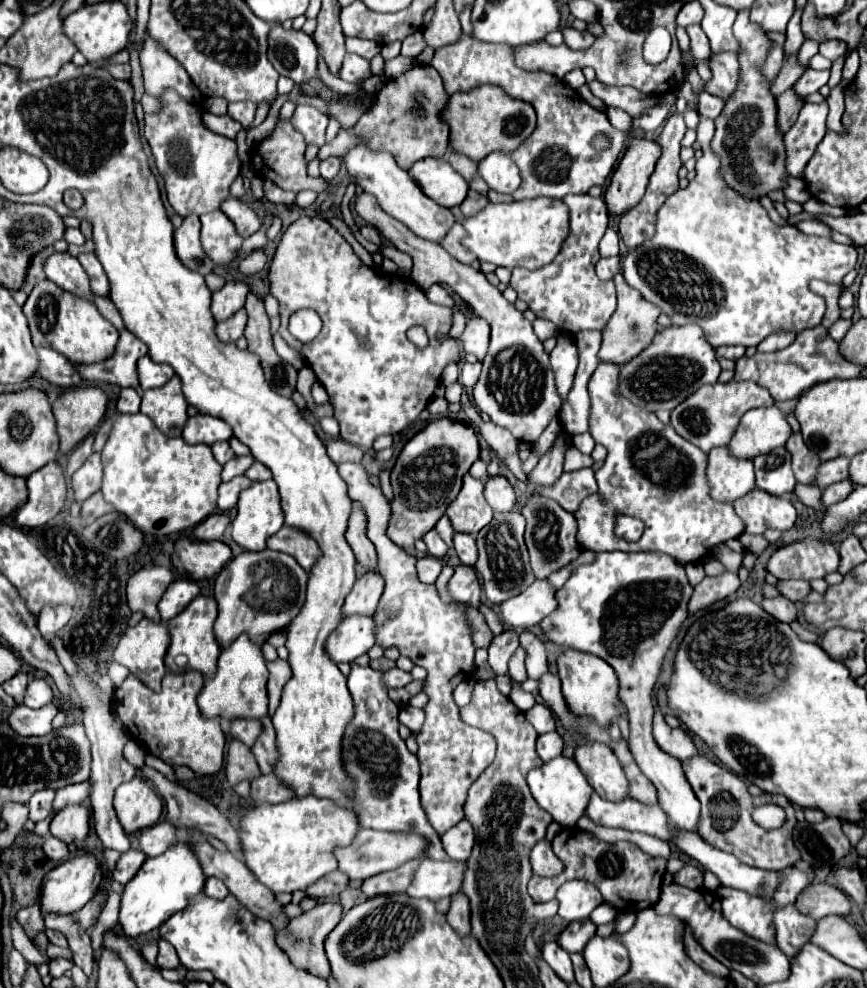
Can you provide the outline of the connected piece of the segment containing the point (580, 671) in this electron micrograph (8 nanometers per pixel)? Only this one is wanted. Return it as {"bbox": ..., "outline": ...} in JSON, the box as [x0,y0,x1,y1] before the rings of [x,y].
{"bbox":[557,650,621,728],"outline":[[[565,650],[559,654],[557,658],[557,668],[559,668],[559,678],[563,684],[563,696],[567,700],[567,706],[571,708],[571,712],[583,716],[591,716],[599,722],[599,726],[607,728],[613,718],[619,718],[621,710],[619,710],[619,698],[617,698],[617,690],[619,690],[619,680],[615,670],[601,660],[599,656],[587,654],[587,652],[575,652],[575,650]]]}

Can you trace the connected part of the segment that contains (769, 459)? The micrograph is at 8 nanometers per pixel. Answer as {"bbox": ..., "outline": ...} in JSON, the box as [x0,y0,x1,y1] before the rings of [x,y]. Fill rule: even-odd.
{"bbox":[753,448,795,496],"outline":[[[775,448],[769,454],[753,458],[757,488],[781,496],[795,488],[795,476],[791,470],[791,456],[785,448]]]}

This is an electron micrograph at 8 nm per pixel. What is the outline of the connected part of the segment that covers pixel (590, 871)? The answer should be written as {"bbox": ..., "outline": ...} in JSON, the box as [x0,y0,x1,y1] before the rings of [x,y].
{"bbox":[529,828,667,912],"outline":[[[565,828],[553,838],[553,852],[565,864],[565,872],[555,878],[539,878],[533,876],[529,880],[529,894],[535,902],[549,902],[555,898],[559,886],[567,880],[587,880],[603,894],[605,902],[609,902],[617,912],[639,912],[643,908],[653,906],[659,900],[661,878],[665,874],[667,860],[661,858],[661,872],[659,860],[645,854],[633,842],[615,842],[607,844],[597,840],[591,832],[583,832],[581,828]]]}

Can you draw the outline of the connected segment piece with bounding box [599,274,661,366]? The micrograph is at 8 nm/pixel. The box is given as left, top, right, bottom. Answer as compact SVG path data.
M617 274L613 282L617 286L617 310L613 312L611 320L607 322L607 328L603 330L599 360L607 360L617 366L623 366L627 360L631 360L631 356L637 356L637 352L641 352L643 348L647 348L647 344L651 344L657 332L657 316L661 314L661 310L655 304L647 302L635 288L631 288L625 282L623 274Z

